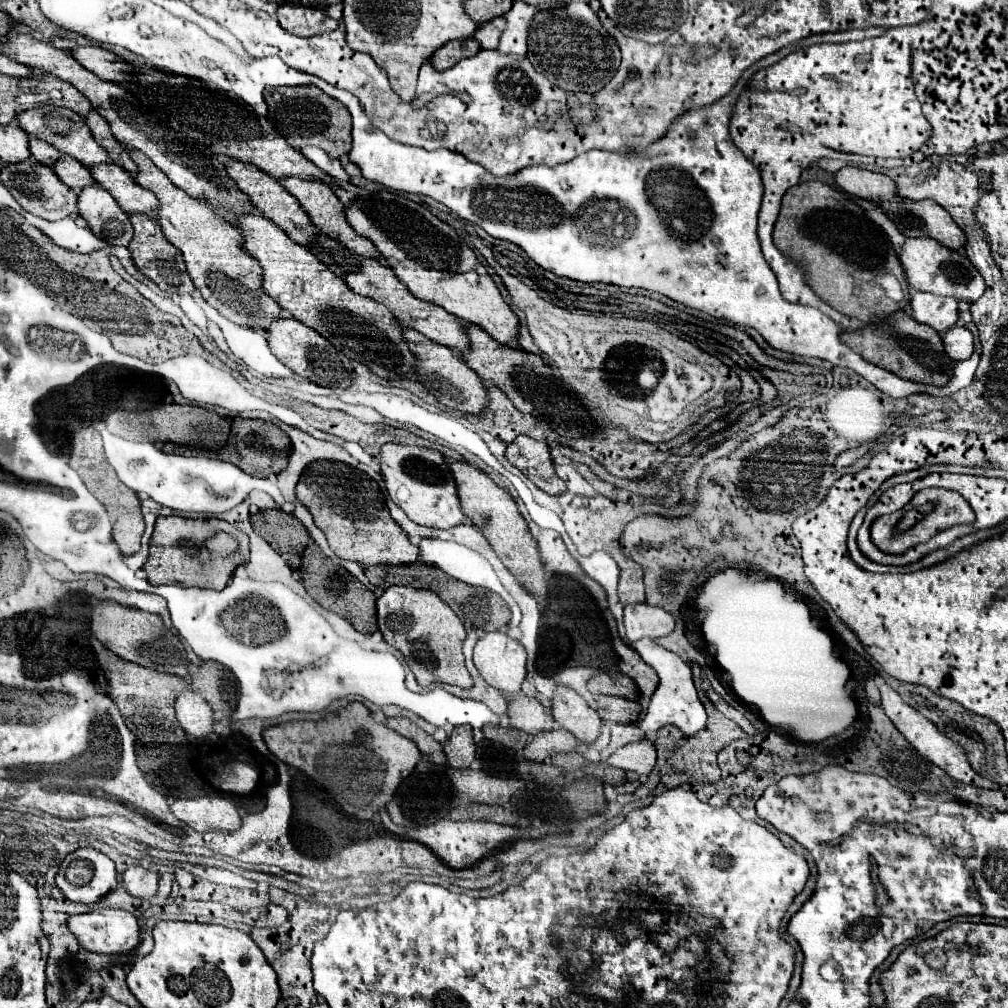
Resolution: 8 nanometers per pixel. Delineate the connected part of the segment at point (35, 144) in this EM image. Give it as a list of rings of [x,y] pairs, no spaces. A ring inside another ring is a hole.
[[[31,138],[29,148],[31,148],[31,156],[35,156],[45,166],[53,166],[61,158],[61,152],[55,146],[51,146],[39,138]]]

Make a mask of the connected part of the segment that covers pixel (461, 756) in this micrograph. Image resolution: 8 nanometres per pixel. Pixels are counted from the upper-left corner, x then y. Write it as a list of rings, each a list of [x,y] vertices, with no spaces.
[[[457,726],[449,736],[447,744],[443,744],[451,768],[469,768],[475,760],[475,742],[471,734],[471,726]]]

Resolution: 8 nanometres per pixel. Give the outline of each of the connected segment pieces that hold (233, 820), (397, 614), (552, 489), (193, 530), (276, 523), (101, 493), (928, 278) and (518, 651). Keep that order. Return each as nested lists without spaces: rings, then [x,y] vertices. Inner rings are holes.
[[[179,798],[173,802],[171,812],[197,832],[225,830],[233,832],[241,826],[237,806],[229,798]]]
[[[391,586],[377,600],[379,630],[387,644],[397,648],[421,686],[435,682],[471,688],[473,678],[465,668],[461,652],[465,640],[465,626],[457,614],[431,590],[415,590],[411,586]]]
[[[517,436],[507,446],[505,458],[513,466],[517,466],[543,492],[557,496],[567,490],[565,482],[555,474],[549,446],[543,440],[533,440],[529,436]]]
[[[159,516],[155,522],[155,532],[149,542],[149,560],[143,570],[147,572],[147,580],[153,586],[161,584],[179,584],[179,586],[201,586],[223,590],[233,570],[249,560],[249,538],[239,530],[231,530],[231,534],[239,540],[239,550],[229,556],[217,556],[205,548],[205,540],[211,536],[211,528],[207,520],[193,520],[181,516]]]
[[[263,510],[251,516],[251,524],[255,532],[285,558],[291,570],[297,570],[301,566],[301,554],[309,542],[309,534],[303,524],[293,518],[293,514],[287,514],[283,510]],[[271,534],[277,536],[271,538]]]
[[[81,428],[79,432],[73,434],[73,450],[71,450],[71,462],[69,464],[83,478],[89,492],[105,506],[105,510],[113,522],[113,538],[115,538],[119,550],[125,556],[137,552],[141,548],[141,536],[145,532],[141,502],[131,488],[127,488],[127,486],[123,486],[123,482],[119,482],[115,470],[111,470],[111,464],[107,462],[105,452],[103,452],[99,432],[95,432],[93,428]]]
[[[909,238],[901,252],[901,264],[909,286],[915,290],[931,292],[935,296],[953,296],[969,304],[979,300],[985,292],[985,282],[977,274],[977,268],[967,260],[967,256],[963,252],[949,250],[931,238]]]
[[[489,632],[475,644],[473,662],[489,686],[519,694],[525,680],[525,648],[503,632]]]

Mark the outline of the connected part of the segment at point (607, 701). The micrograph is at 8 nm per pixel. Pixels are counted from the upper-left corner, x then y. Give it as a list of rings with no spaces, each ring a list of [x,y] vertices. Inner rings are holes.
[[[597,696],[597,712],[605,722],[617,722],[617,724],[631,724],[639,720],[641,706],[639,702],[623,700],[617,696]]]

